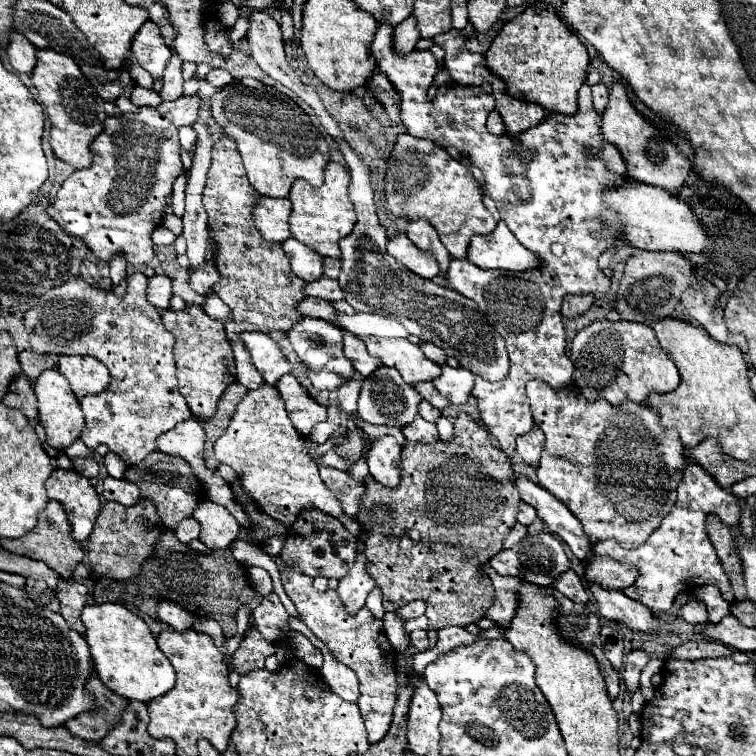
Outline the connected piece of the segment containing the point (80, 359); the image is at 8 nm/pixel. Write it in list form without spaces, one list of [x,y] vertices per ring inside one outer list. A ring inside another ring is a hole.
[[[58,356],[56,368],[66,376],[78,400],[82,400],[86,394],[104,392],[110,380],[104,364],[90,356]]]

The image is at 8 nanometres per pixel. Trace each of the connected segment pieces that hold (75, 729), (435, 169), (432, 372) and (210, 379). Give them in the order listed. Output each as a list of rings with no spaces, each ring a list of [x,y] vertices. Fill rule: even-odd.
[[[96,674],[90,676],[86,690],[96,698],[96,712],[80,714],[74,720],[64,724],[78,738],[88,742],[100,742],[112,728],[116,728],[122,720],[122,712],[128,706],[128,700],[116,696],[110,688],[106,688]]]
[[[400,134],[386,172],[386,202],[394,216],[426,218],[438,232],[442,244],[452,258],[466,258],[470,238],[474,234],[488,234],[496,228],[494,216],[482,204],[480,182],[452,158],[442,146],[432,140]]]
[[[370,336],[366,338],[366,346],[370,356],[380,358],[384,366],[394,366],[412,386],[418,382],[432,382],[442,374],[442,368],[432,364],[432,360],[428,360],[424,352],[410,340]]]
[[[194,304],[180,312],[164,310],[160,312],[162,324],[168,332],[174,334],[174,358],[176,358],[176,376],[178,376],[178,392],[186,398],[192,416],[198,422],[204,422],[214,416],[218,400],[228,384],[236,382],[234,354],[228,344],[224,324],[220,320],[212,320],[204,314],[202,306]]]

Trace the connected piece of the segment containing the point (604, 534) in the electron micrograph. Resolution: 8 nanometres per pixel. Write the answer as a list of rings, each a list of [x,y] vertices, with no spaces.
[[[532,380],[526,386],[532,416],[536,426],[544,432],[546,444],[536,470],[538,484],[546,488],[552,496],[564,502],[572,514],[582,522],[584,532],[588,532],[592,542],[602,538],[614,538],[624,548],[638,548],[648,540],[648,536],[660,528],[662,518],[672,510],[676,502],[676,488],[682,482],[686,470],[686,448],[678,438],[678,432],[664,428],[660,416],[652,406],[622,402],[612,406],[606,400],[588,402],[576,384],[562,390],[548,388],[548,384]]]

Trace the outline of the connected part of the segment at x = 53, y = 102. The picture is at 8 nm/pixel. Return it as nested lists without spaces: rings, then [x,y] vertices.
[[[38,50],[36,56],[38,62],[32,72],[32,84],[38,90],[38,102],[50,116],[50,146],[54,154],[72,168],[88,168],[92,164],[90,144],[104,130],[104,100],[100,100],[100,96],[94,92],[92,82],[84,78],[84,74],[72,58],[54,50]]]

